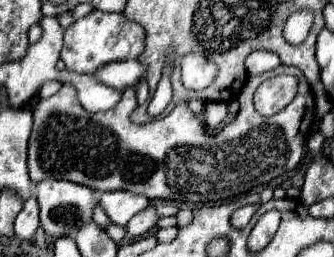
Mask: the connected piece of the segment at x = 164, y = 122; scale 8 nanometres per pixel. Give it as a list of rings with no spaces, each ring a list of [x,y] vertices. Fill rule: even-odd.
[[[282,64],[276,70],[248,76],[237,99],[240,109],[236,118],[218,134],[208,134],[196,114],[190,112],[188,102],[178,102],[164,118],[136,126],[130,122],[130,114],[138,106],[134,88],[126,88],[114,108],[88,114],[78,102],[76,88],[64,84],[54,96],[40,100],[32,110],[34,126],[28,142],[30,178],[34,184],[56,178],[88,186],[96,192],[128,190],[144,194],[150,200],[164,198],[194,204],[222,202],[256,186],[266,186],[270,180],[296,168],[302,160],[306,136],[314,122],[314,94],[298,68]],[[284,72],[300,80],[296,98],[278,114],[260,118],[252,106],[254,90],[266,78]]]

